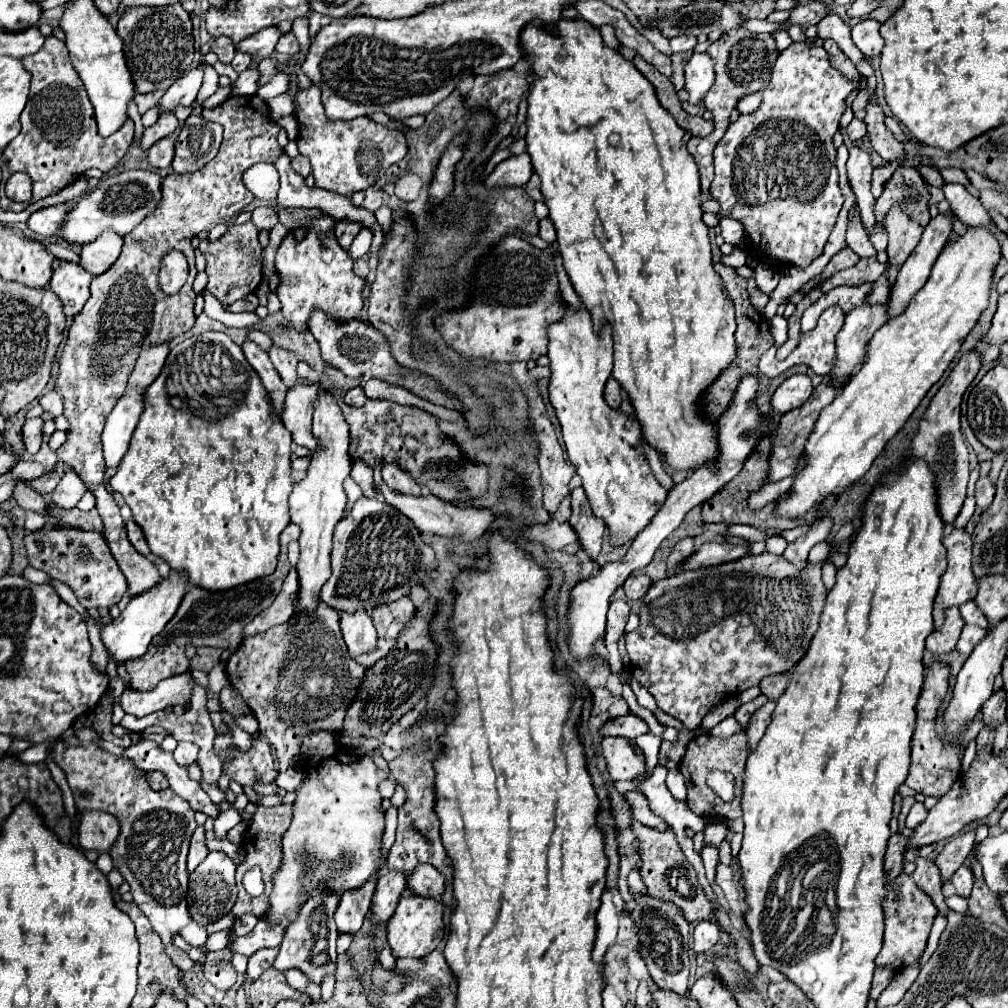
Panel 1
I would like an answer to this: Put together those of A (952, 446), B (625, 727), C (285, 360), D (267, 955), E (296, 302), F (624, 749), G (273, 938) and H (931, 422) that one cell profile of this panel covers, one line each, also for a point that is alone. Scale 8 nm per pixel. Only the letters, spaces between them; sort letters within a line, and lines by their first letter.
A H
B
C
D
E
F
G

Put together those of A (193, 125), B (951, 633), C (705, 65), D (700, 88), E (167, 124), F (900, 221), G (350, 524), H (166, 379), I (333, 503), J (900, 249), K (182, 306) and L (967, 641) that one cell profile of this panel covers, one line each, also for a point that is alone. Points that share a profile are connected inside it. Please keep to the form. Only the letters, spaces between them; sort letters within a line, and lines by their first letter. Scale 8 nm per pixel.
A
B
C D
E
F J
G
H
I
K
L

